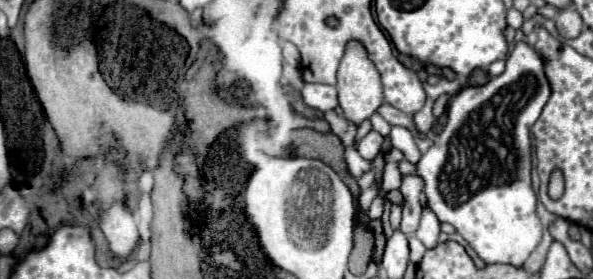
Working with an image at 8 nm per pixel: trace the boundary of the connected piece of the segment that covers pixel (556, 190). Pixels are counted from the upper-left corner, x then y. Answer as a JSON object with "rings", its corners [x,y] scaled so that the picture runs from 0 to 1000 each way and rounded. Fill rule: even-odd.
{"rings":[[[933,609],[929,645],[926,645],[926,703],[929,710],[946,710],[946,695],[949,695],[949,616]]]}

